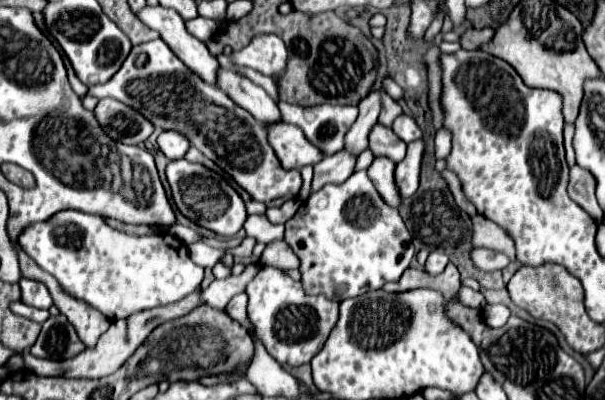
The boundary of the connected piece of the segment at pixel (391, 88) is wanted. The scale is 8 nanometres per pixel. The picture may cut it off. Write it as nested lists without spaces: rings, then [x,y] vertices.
[[[390,77],[383,80],[382,87],[384,87],[387,93],[395,100],[400,100],[404,96],[403,89]]]

